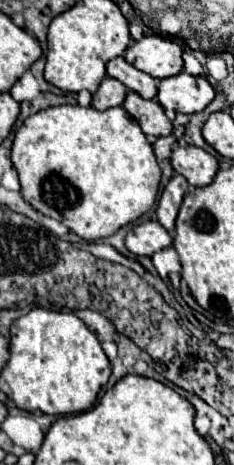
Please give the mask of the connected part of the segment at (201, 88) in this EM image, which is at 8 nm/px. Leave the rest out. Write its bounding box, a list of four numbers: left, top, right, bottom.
[158,72,216,114]

